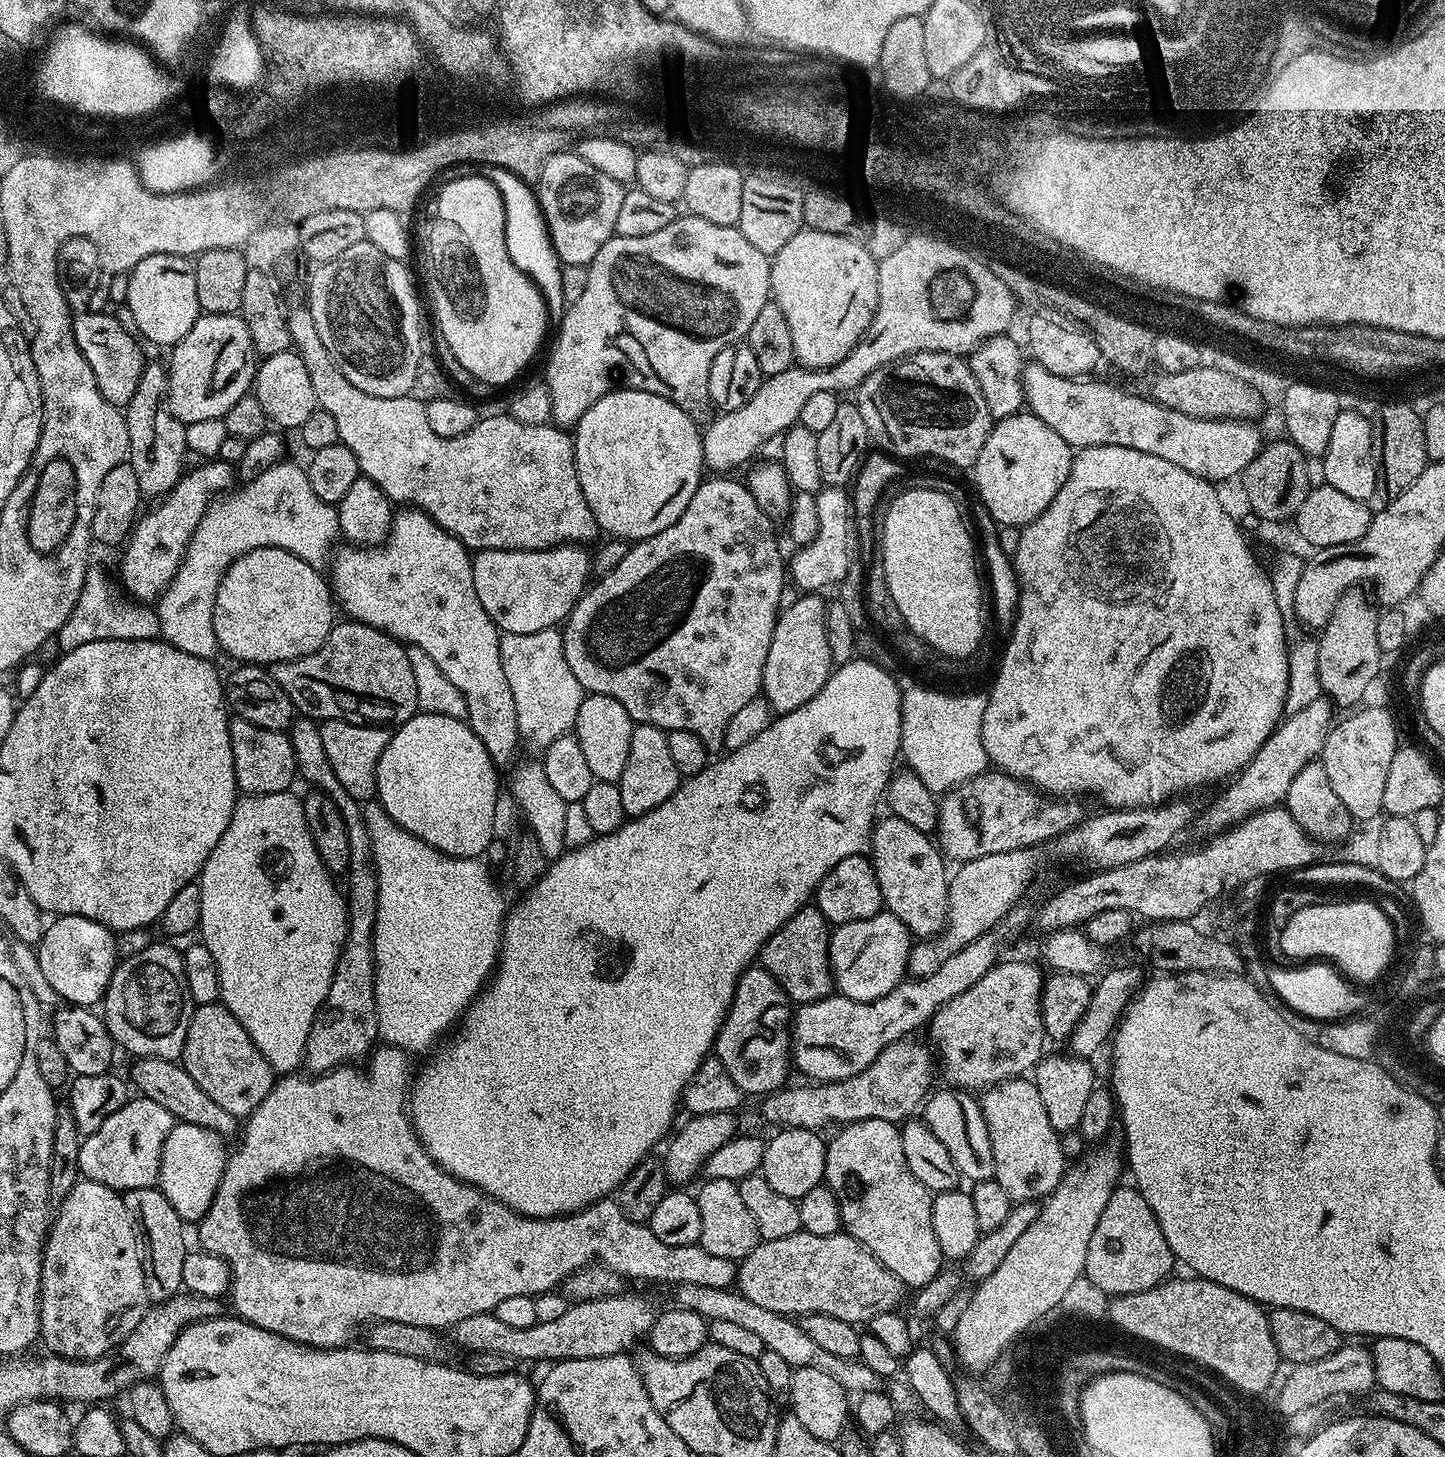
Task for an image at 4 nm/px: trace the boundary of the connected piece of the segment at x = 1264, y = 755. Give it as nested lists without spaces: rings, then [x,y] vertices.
[[[1321,698],[1310,702],[1306,710],[1298,710],[1298,714],[1285,715],[1270,734],[1270,738],[1266,738],[1258,754],[1254,754],[1249,764],[1227,785],[1229,788],[1201,816],[1199,813],[1198,824],[1200,820],[1201,830],[1208,832],[1204,834],[1227,832],[1241,824],[1247,816],[1253,816],[1255,812],[1267,808],[1275,808],[1281,802],[1287,801],[1290,782],[1294,782],[1298,770],[1302,770],[1302,766],[1323,753],[1324,743],[1334,723],[1332,711],[1332,701]]]

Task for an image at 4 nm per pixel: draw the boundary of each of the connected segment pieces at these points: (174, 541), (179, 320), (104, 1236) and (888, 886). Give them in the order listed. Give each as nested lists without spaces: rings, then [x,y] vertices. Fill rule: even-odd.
[[[208,458],[197,468],[189,467],[167,495],[161,497],[154,508],[148,509],[137,519],[136,525],[125,543],[120,562],[119,581],[123,589],[133,595],[135,601],[151,603],[159,599],[166,586],[173,580],[181,565],[190,538],[202,522],[202,514],[213,498],[227,493],[237,483],[237,469],[230,462]]]
[[[170,254],[147,256],[133,266],[127,280],[128,312],[136,323],[135,331],[145,341],[148,339],[152,344],[171,346],[190,334],[190,326],[194,326],[202,314],[198,306],[198,290],[194,286],[194,264],[191,259]]]
[[[80,1178],[68,1194],[59,1201],[54,1219],[51,1221],[48,1235],[44,1242],[44,1261],[42,1262],[42,1274],[40,1275],[40,1335],[39,1339],[49,1353],[62,1356],[66,1360],[97,1360],[99,1356],[107,1356],[113,1348],[118,1347],[128,1337],[130,1330],[142,1322],[142,1318],[149,1310],[150,1301],[146,1294],[146,1282],[144,1271],[140,1261],[140,1247],[136,1241],[136,1228],[130,1218],[130,1210],[126,1210],[126,1202],[123,1195],[116,1189],[106,1186],[102,1182],[94,1182]]]
[[[888,814],[885,820],[875,821],[870,841],[870,859],[874,874],[878,878],[878,886],[882,890],[884,908],[895,914],[908,927],[913,937],[931,938],[944,930],[944,925],[948,922],[950,872],[949,869],[944,869],[945,857],[929,833],[910,826],[910,822],[906,822],[901,816]]]

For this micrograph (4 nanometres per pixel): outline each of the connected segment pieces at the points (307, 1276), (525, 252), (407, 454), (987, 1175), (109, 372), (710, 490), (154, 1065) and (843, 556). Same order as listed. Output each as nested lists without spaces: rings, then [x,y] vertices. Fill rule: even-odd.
[[[380,1046],[367,1057],[368,1069],[365,1072],[360,1069],[360,1066],[345,1066],[335,1068],[333,1072],[304,1075],[305,1077],[300,1076],[301,1074],[281,1075],[273,1083],[270,1094],[266,1094],[266,1098],[262,1098],[262,1102],[252,1112],[252,1115],[247,1117],[242,1128],[244,1141],[240,1144],[240,1153],[237,1156],[236,1153],[229,1155],[228,1165],[222,1174],[222,1182],[214,1194],[212,1205],[206,1210],[203,1218],[198,1221],[199,1247],[203,1251],[220,1256],[228,1265],[231,1265],[231,1311],[241,1320],[250,1322],[267,1332],[276,1332],[279,1336],[285,1336],[299,1344],[309,1344],[312,1348],[342,1348],[351,1345],[353,1343],[352,1335],[359,1330],[360,1324],[368,1326],[377,1320],[410,1322],[410,1326],[448,1330],[452,1325],[462,1322],[462,1318],[470,1318],[474,1314],[483,1312],[495,1312],[498,1302],[502,1302],[502,1298],[518,1298],[519,1296],[535,1298],[541,1292],[553,1291],[557,1286],[563,1285],[570,1276],[580,1272],[589,1263],[587,1260],[592,1260],[595,1256],[600,1259],[597,1261],[603,1267],[616,1273],[620,1278],[629,1276],[632,1280],[653,1280],[656,1284],[670,1284],[670,1286],[689,1283],[697,1286],[731,1289],[735,1285],[738,1271],[737,1261],[730,1258],[714,1258],[714,1254],[706,1254],[706,1250],[700,1243],[690,1246],[666,1246],[666,1242],[658,1242],[658,1238],[654,1238],[654,1234],[648,1229],[647,1223],[636,1224],[633,1220],[628,1220],[616,1205],[615,1199],[597,1200],[590,1207],[584,1208],[580,1212],[571,1212],[568,1216],[551,1216],[545,1220],[535,1220],[532,1216],[523,1216],[513,1208],[507,1208],[505,1204],[488,1196],[482,1189],[475,1188],[472,1184],[464,1184],[446,1170],[442,1170],[432,1161],[427,1150],[420,1145],[420,1139],[416,1137],[409,1113],[406,1111],[406,1093],[414,1080],[414,1068],[408,1065],[408,1060],[410,1060],[409,1053],[402,1051],[401,1048]],[[324,1156],[326,1156],[326,1162],[332,1162],[340,1170],[342,1194],[346,1190],[348,1190],[346,1194],[350,1194],[350,1202],[346,1202],[348,1206],[342,1202],[342,1214],[344,1212],[348,1214],[348,1210],[358,1210],[358,1216],[362,1220],[354,1222],[352,1240],[338,1238],[338,1250],[334,1250],[338,1254],[334,1256],[334,1262],[304,1262],[304,1260],[292,1260],[292,1258],[278,1258],[276,1248],[270,1246],[270,1242],[268,1242],[270,1238],[266,1238],[266,1234],[272,1238],[278,1234],[278,1240],[286,1240],[286,1212],[292,1208],[292,1210],[296,1210],[294,1214],[302,1214],[300,1212],[302,1196],[296,1196],[296,1192],[286,1190],[286,1174],[270,1174],[270,1166],[272,1166],[270,1162],[306,1162],[304,1158],[324,1158]]]
[[[496,165],[485,167],[482,174],[500,191],[500,197],[504,203],[506,246],[510,250],[510,258],[514,266],[518,266],[518,270],[525,272],[528,279],[540,289],[549,321],[563,320],[566,305],[562,298],[562,278],[560,277],[562,265],[552,249],[548,226],[544,222],[544,214],[540,211],[540,202],[535,191],[519,177]]]
[[[289,307],[288,325],[290,326],[292,348],[302,358],[302,362],[306,362],[306,374],[310,374],[310,383],[314,386],[318,407],[333,416],[335,424],[338,425],[340,443],[345,444],[353,452],[354,458],[358,458],[360,475],[370,478],[370,482],[378,485],[386,493],[393,505],[419,508],[431,520],[438,522],[438,526],[442,526],[442,530],[454,534],[454,538],[458,538],[470,550],[493,548],[494,550],[537,552],[543,548],[556,548],[559,544],[579,544],[584,546],[589,543],[587,540],[592,540],[595,536],[598,536],[596,519],[590,510],[590,506],[586,506],[586,498],[582,494],[582,486],[578,482],[574,440],[565,429],[557,428],[551,423],[526,426],[526,422],[518,422],[511,414],[503,414],[504,416],[488,416],[485,420],[484,417],[477,419],[476,425],[466,434],[458,434],[458,438],[438,438],[438,434],[434,434],[434,430],[430,430],[430,421],[426,419],[425,401],[423,399],[415,400],[415,395],[412,394],[395,396],[394,398],[378,398],[374,394],[366,394],[362,390],[358,390],[358,386],[354,386],[348,381],[346,374],[342,374],[342,370],[336,368],[336,363],[330,358],[326,346],[322,346],[322,337],[318,335],[318,326],[314,326],[314,317],[310,315],[308,307]]]
[[[948,1088],[942,1089],[941,1092],[933,1091],[925,1099],[922,1119],[930,1126],[930,1130],[934,1130],[938,1138],[942,1138],[942,1146],[946,1146],[950,1158],[954,1158],[954,1166],[958,1166],[965,1181],[993,1179],[994,1150],[990,1150],[990,1130],[986,1130],[986,1118],[982,1114],[977,1097],[964,1090]]]
[[[99,310],[79,313],[72,321],[72,329],[78,350],[82,350],[82,358],[86,358],[86,362],[90,362],[90,370],[94,370],[94,382],[98,382],[102,398],[117,406],[128,405],[130,398],[134,398],[134,390],[138,390],[138,378],[142,378],[146,363],[140,349],[141,341],[131,331],[128,333],[114,317]]]
[[[716,474],[709,478],[701,479],[698,490],[694,494],[694,498],[690,498],[690,506],[686,506],[686,510],[682,510],[682,518],[678,518],[678,522],[674,522],[674,526],[666,526],[666,530],[662,530],[662,534],[654,534],[650,538],[645,540],[637,540],[631,545],[629,553],[626,554],[626,558],[622,559],[618,566],[615,566],[614,570],[610,570],[604,576],[599,577],[585,591],[584,595],[580,597],[580,601],[574,606],[574,610],[568,616],[567,620],[562,625],[562,635],[564,639],[564,652],[566,662],[569,663],[570,670],[574,672],[575,678],[578,678],[578,682],[584,688],[585,693],[591,694],[597,692],[603,696],[609,696],[614,698],[618,702],[622,702],[622,706],[626,706],[626,710],[630,714],[630,718],[636,724],[653,724],[659,728],[663,728],[668,732],[674,730],[690,730],[690,734],[698,734],[698,738],[702,738],[702,742],[710,750],[718,750],[724,748],[724,735],[726,734],[726,726],[730,722],[730,718],[734,718],[734,714],[738,714],[738,710],[742,710],[742,706],[746,706],[746,702],[757,699],[762,692],[762,670],[766,666],[766,653],[770,651],[770,638],[774,634],[774,626],[776,625],[776,617],[780,615],[782,611],[782,603],[780,599],[784,596],[784,580],[786,584],[786,560],[780,557],[780,544],[776,541],[776,528],[774,525],[773,517],[767,516],[762,510],[762,506],[758,506],[758,502],[754,498],[752,492],[748,488],[747,483],[741,482],[740,484],[728,474]]]
[[[141,1056],[131,1062],[133,1063],[132,1076],[130,1075],[131,1087],[139,1095],[150,1098],[150,1102],[158,1102],[158,1106],[170,1110],[170,1114],[179,1123],[202,1126],[203,1129],[212,1129],[223,1136],[230,1136],[235,1130],[237,1133],[240,1126],[238,1118],[223,1110],[210,1094],[202,1090],[181,1063],[153,1056]]]
[[[825,486],[816,493],[818,502],[818,534],[814,542],[803,545],[790,556],[790,580],[804,594],[820,594],[846,578],[850,566],[850,549],[854,544],[854,519],[849,493],[840,486]]]

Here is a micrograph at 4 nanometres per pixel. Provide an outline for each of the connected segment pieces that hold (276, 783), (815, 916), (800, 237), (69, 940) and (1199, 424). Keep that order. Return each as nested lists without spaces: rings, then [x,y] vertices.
[[[236,718],[228,725],[230,746],[234,754],[234,778],[237,789],[250,796],[278,794],[293,787],[292,779],[297,779],[296,755],[292,749],[291,739],[284,732],[266,730],[254,726],[254,722]]]
[[[815,906],[798,909],[785,924],[764,943],[758,960],[782,986],[788,999],[797,1005],[809,1004],[833,995],[832,966],[828,963],[830,925]]]
[[[808,228],[794,234],[782,250],[774,253],[770,260],[772,266],[772,286],[770,296],[774,303],[786,314],[790,326],[790,338],[794,342],[795,363],[802,368],[829,368],[862,338],[864,331],[876,313],[878,306],[878,261],[871,255],[859,239],[838,234],[822,234]]]
[[[57,915],[53,920],[56,921],[45,927],[44,937],[35,949],[42,973],[65,1005],[81,1008],[99,1005],[118,963],[117,933],[85,916]]]
[[[1035,362],[1025,363],[1024,366],[1024,403],[1027,411],[1031,412],[1033,416],[1036,416],[1042,422],[1046,422],[1046,426],[1050,426],[1050,430],[1054,430],[1054,434],[1059,434],[1073,450],[1093,448],[1094,446],[1126,446],[1134,450],[1142,450],[1142,454],[1154,454],[1158,458],[1166,458],[1166,462],[1174,462],[1174,466],[1182,466],[1182,470],[1190,470],[1190,474],[1213,482],[1228,480],[1231,476],[1239,477],[1246,470],[1246,466],[1250,466],[1252,459],[1260,453],[1262,439],[1260,440],[1260,432],[1255,428],[1257,426],[1255,423],[1246,420],[1203,420],[1202,418],[1190,418],[1190,414],[1182,414],[1178,410],[1170,410],[1166,406],[1157,404],[1151,398],[1145,398],[1143,400],[1142,397],[1135,396],[1134,393],[1127,392],[1124,388],[1115,388],[1112,384],[1103,384],[1100,380],[1092,379],[1096,378],[1073,378],[1070,376],[1050,374],[1050,370],[1046,370],[1046,366]]]

